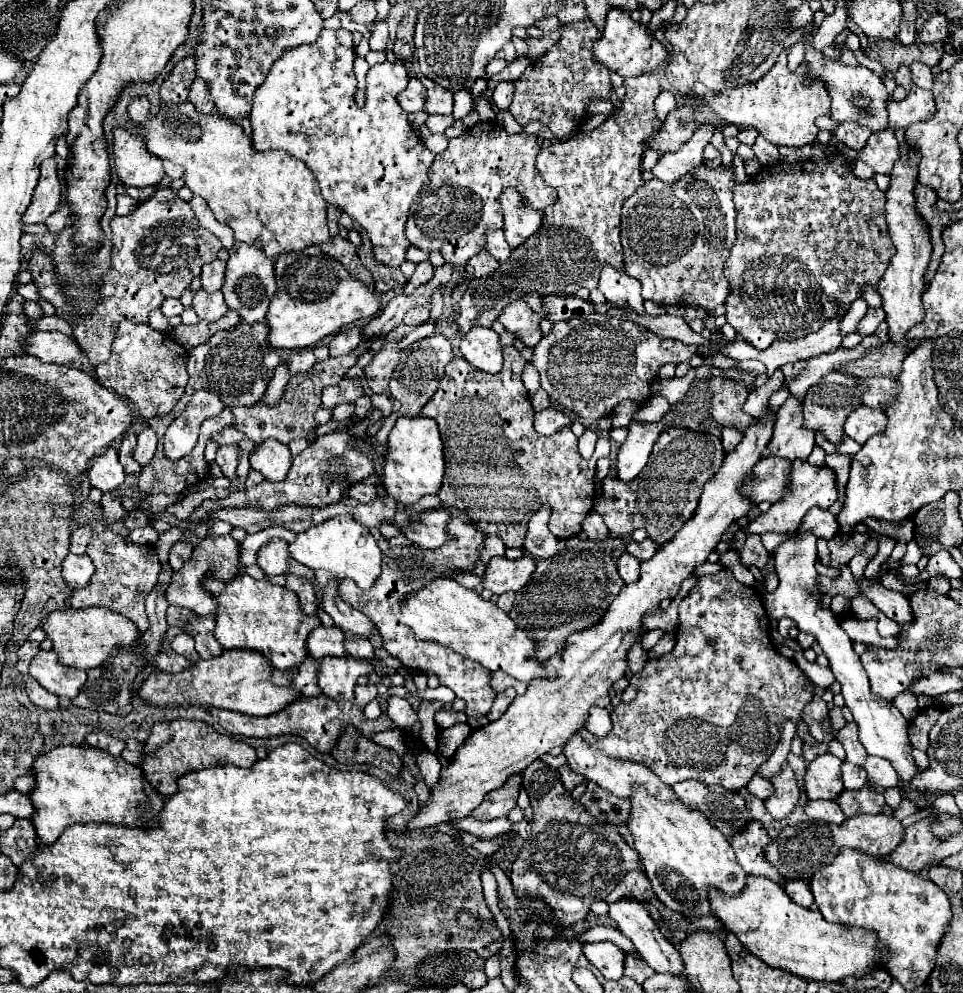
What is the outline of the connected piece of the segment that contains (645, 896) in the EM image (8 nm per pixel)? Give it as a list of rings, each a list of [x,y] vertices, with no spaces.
[[[637,869],[637,871],[631,871],[629,875],[625,875],[625,879],[607,895],[605,901],[611,903],[611,901],[617,901],[621,897],[635,897],[637,901],[647,903],[647,901],[651,901],[655,897],[655,893],[653,893],[653,889],[649,885],[647,875]]]

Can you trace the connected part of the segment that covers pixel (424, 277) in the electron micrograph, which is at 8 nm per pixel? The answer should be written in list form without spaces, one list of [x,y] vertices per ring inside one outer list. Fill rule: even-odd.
[[[425,261],[425,263],[419,263],[419,265],[417,265],[417,269],[415,269],[413,277],[407,281],[407,285],[417,287],[417,285],[427,283],[431,277],[433,277],[433,265],[431,265],[429,261]]]

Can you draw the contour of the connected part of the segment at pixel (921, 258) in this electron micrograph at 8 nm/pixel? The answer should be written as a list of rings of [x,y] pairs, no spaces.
[[[911,151],[909,161],[907,163],[897,161],[891,171],[891,187],[887,191],[885,211],[897,253],[891,257],[891,263],[879,281],[879,293],[883,297],[883,309],[887,313],[889,335],[895,343],[901,345],[907,345],[907,339],[903,337],[905,331],[923,319],[923,305],[921,305],[921,295],[925,291],[923,275],[927,271],[931,257],[931,241],[929,241],[929,233],[925,233],[927,223],[923,223],[915,211],[915,197],[913,197],[915,181],[917,181],[917,155]]]

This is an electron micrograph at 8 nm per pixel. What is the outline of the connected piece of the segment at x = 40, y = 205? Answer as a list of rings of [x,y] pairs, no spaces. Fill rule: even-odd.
[[[51,157],[51,159],[45,159],[45,163],[41,163],[39,185],[33,193],[31,205],[23,215],[23,223],[27,225],[43,223],[53,211],[57,211],[61,197],[63,197],[63,183],[57,175],[57,163]]]

